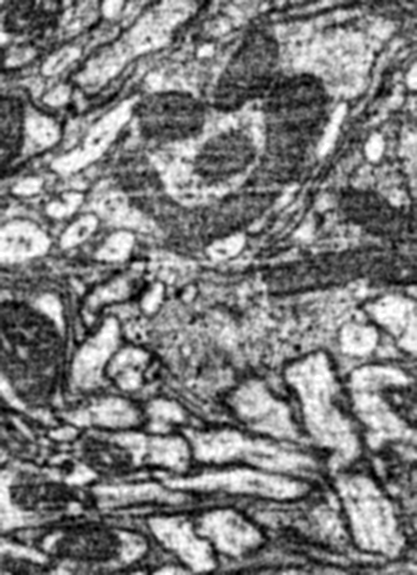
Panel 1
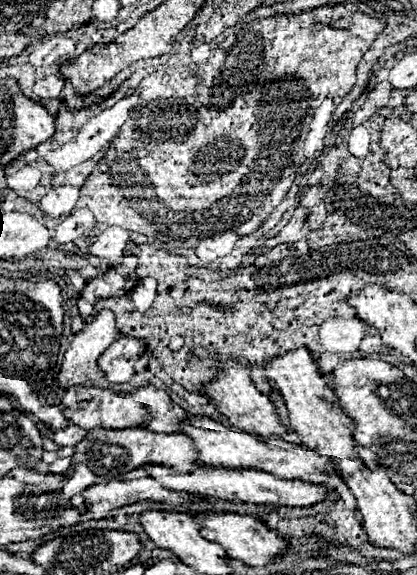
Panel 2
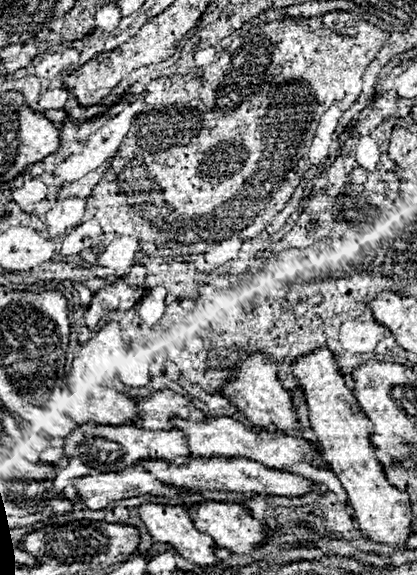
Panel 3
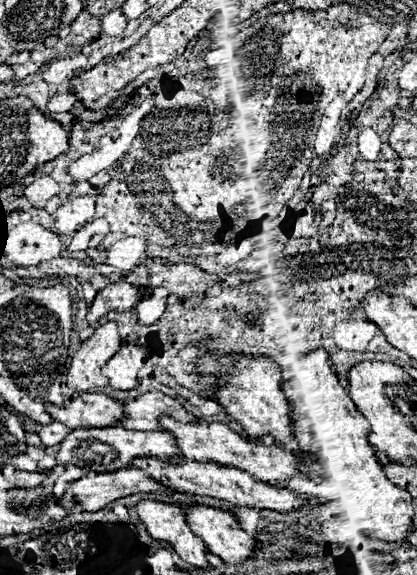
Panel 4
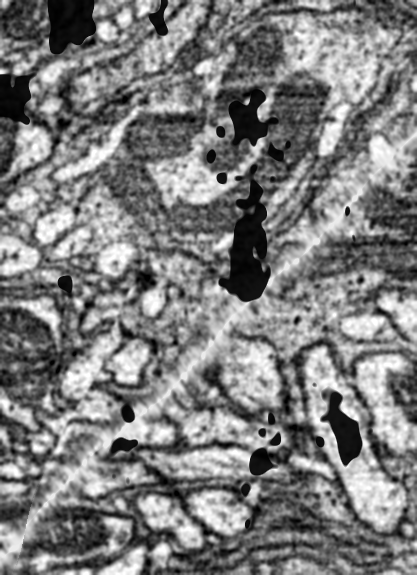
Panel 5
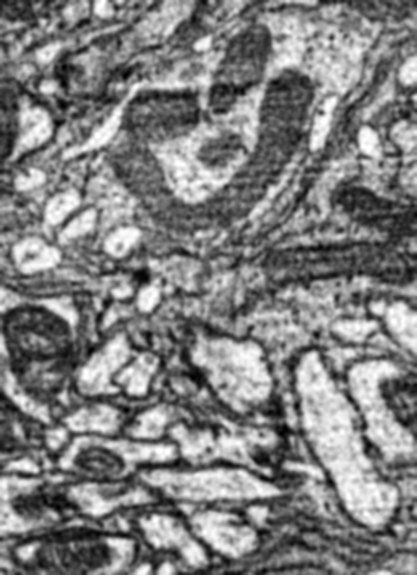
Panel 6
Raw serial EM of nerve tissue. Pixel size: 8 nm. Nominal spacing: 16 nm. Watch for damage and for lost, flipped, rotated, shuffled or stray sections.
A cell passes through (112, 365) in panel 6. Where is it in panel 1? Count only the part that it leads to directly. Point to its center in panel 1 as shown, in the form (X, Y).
(87, 376)

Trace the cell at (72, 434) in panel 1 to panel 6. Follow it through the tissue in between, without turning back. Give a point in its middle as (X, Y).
(55, 438)

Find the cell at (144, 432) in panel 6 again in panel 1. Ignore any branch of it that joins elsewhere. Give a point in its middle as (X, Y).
(163, 415)

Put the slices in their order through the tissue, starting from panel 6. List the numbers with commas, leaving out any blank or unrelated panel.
6, 5, 4, 3, 2, 1

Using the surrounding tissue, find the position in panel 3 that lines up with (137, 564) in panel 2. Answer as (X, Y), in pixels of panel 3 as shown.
(138, 559)

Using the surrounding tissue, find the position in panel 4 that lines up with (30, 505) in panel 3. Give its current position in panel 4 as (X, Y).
(29, 513)

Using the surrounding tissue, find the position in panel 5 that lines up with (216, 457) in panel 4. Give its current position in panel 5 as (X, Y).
(219, 440)

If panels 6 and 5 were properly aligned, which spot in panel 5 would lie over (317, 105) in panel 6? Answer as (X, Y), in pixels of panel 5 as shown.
(329, 111)

